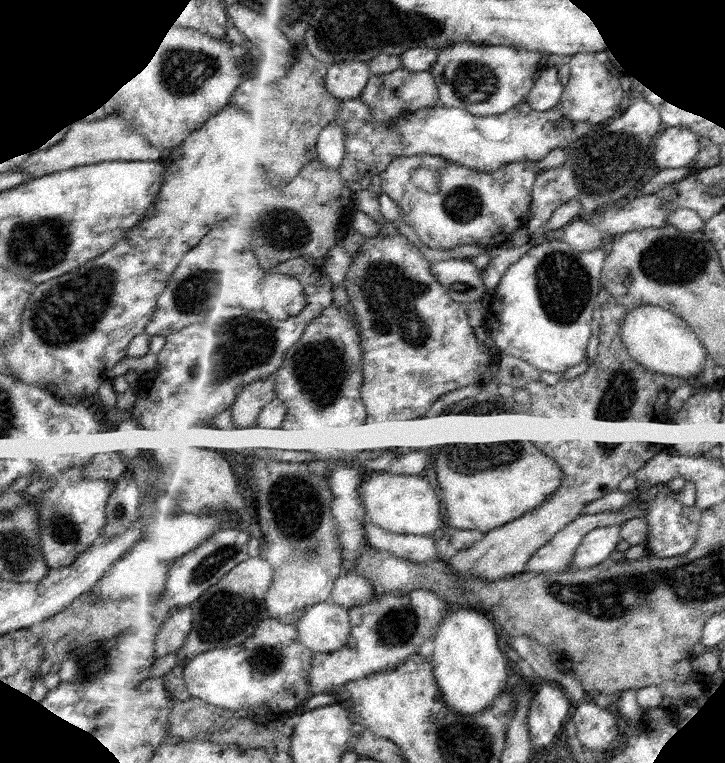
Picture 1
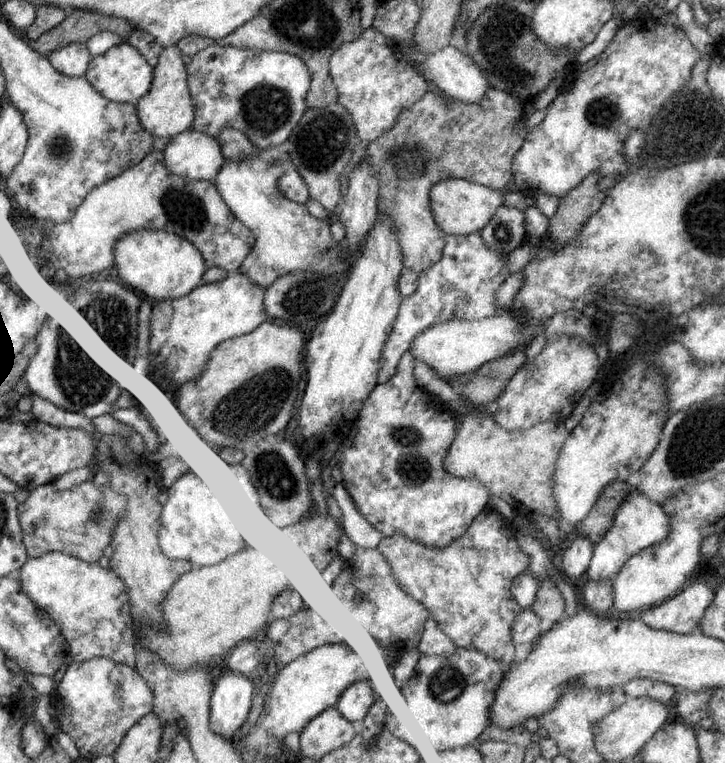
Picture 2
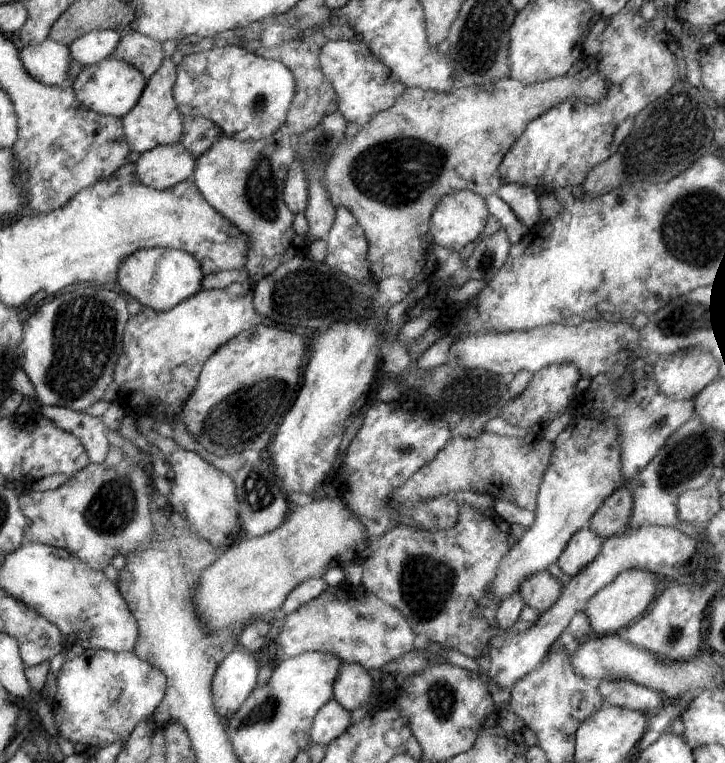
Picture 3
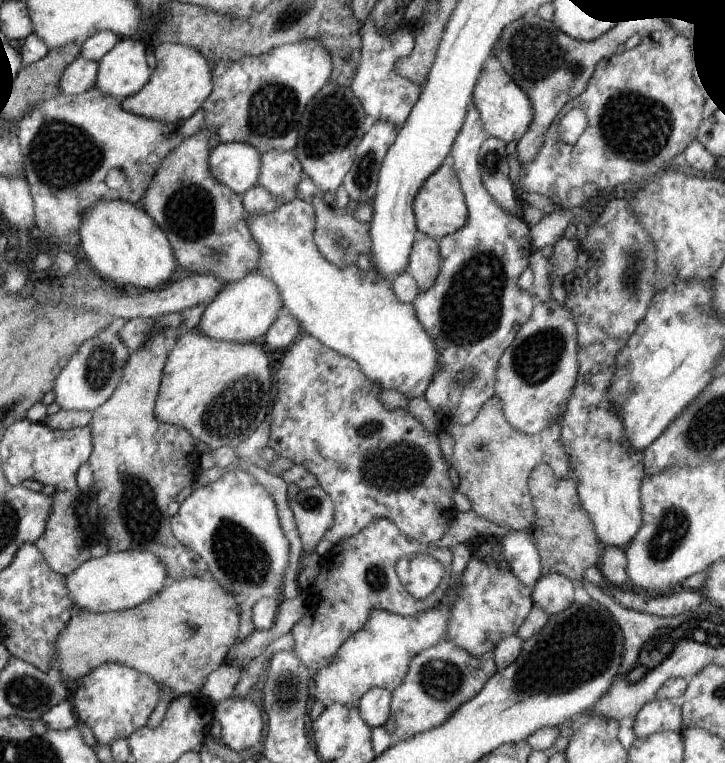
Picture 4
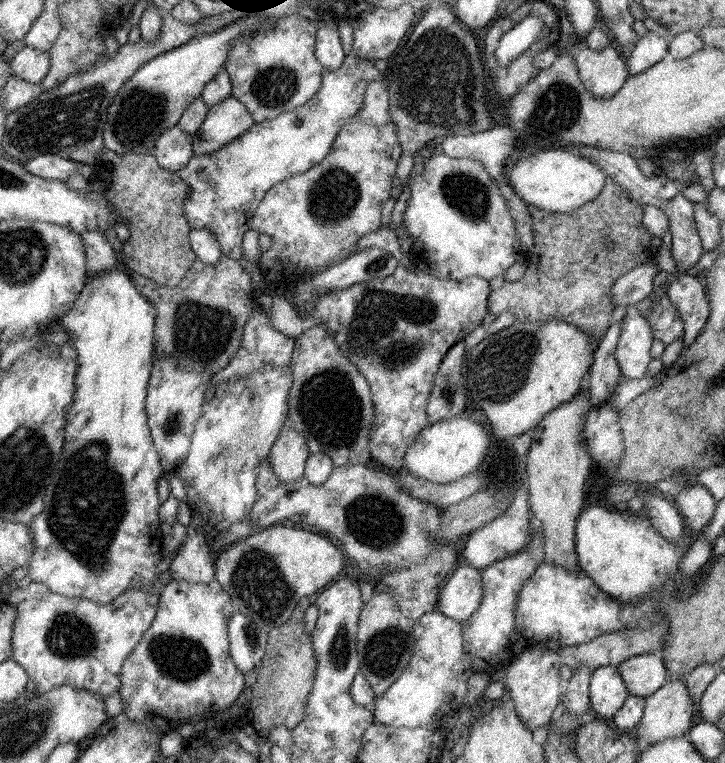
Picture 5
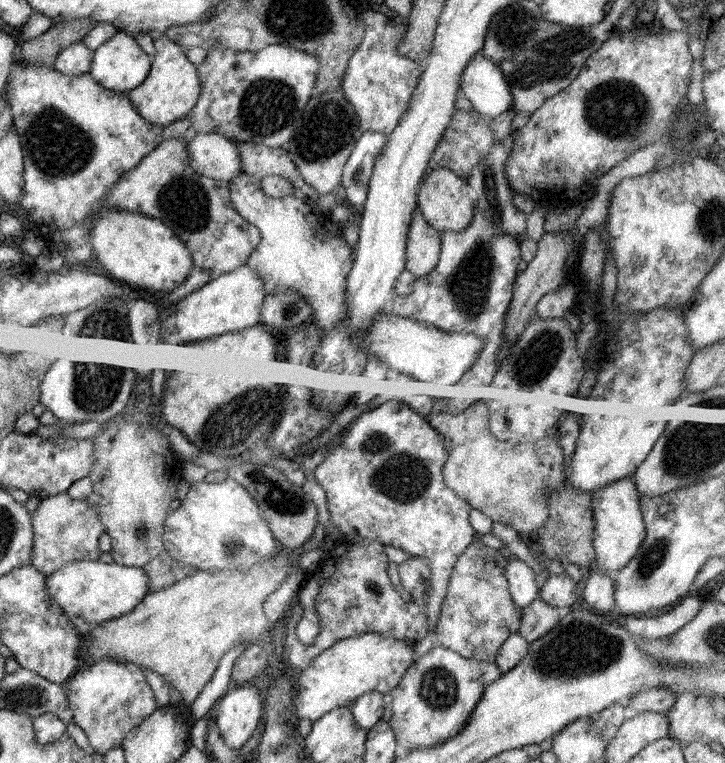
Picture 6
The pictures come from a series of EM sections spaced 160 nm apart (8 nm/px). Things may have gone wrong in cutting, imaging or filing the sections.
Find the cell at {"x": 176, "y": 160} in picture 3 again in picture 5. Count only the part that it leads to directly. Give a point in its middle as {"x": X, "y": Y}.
{"x": 460, "y": 595}

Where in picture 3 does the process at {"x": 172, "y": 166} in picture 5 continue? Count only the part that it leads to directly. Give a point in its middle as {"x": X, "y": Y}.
{"x": 585, "y": 545}

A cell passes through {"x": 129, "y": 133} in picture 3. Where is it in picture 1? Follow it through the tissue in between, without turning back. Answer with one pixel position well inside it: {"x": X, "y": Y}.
{"x": 318, "y": 741}

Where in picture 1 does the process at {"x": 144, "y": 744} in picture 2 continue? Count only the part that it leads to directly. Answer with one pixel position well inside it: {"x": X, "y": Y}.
{"x": 644, "y": 210}

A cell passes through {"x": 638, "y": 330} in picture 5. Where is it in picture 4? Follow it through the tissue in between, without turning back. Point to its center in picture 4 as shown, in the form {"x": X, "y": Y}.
{"x": 92, "y": 375}

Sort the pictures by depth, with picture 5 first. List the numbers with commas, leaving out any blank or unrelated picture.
5, 1, 4, 6, 2, 3

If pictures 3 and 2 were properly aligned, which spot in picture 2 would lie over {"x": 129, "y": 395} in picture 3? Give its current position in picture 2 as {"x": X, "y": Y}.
{"x": 123, "y": 400}

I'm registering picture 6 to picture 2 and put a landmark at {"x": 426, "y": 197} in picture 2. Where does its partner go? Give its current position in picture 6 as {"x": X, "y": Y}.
{"x": 420, "y": 196}

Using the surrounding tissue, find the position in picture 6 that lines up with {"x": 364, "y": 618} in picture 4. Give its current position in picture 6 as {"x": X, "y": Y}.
{"x": 363, "y": 624}

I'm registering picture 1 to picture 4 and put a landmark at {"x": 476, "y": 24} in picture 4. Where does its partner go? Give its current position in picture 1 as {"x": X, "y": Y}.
{"x": 57, "y": 621}

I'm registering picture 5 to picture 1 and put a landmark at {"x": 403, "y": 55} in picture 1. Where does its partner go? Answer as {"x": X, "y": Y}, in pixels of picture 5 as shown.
{"x": 201, "y": 108}

